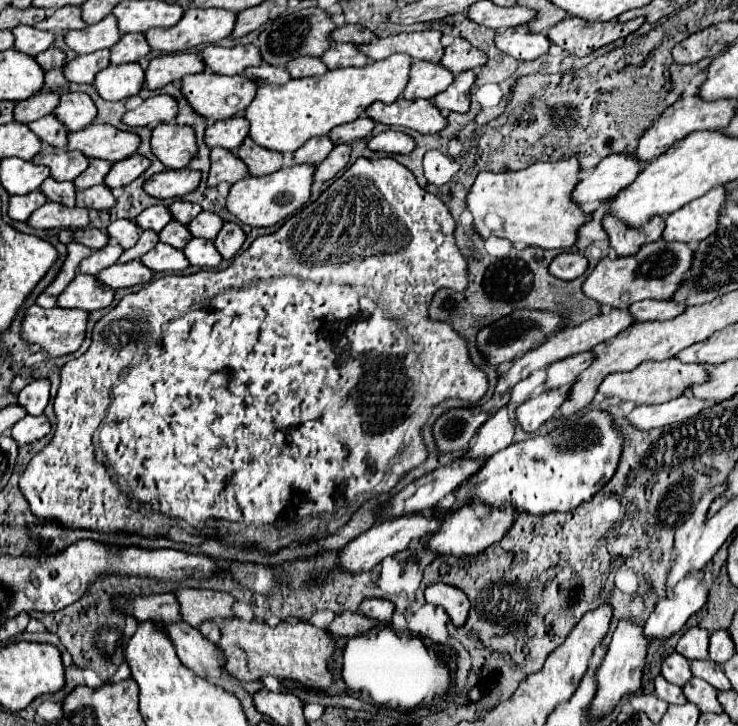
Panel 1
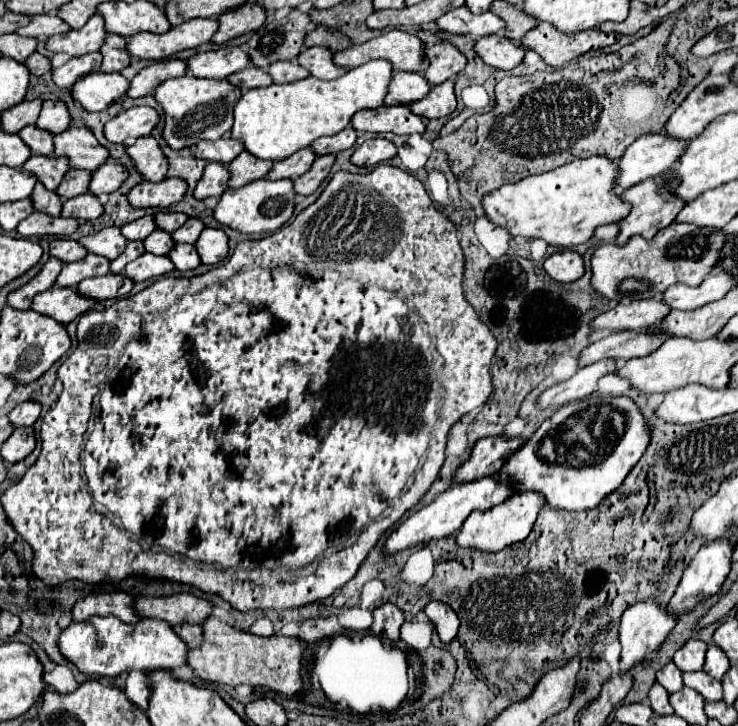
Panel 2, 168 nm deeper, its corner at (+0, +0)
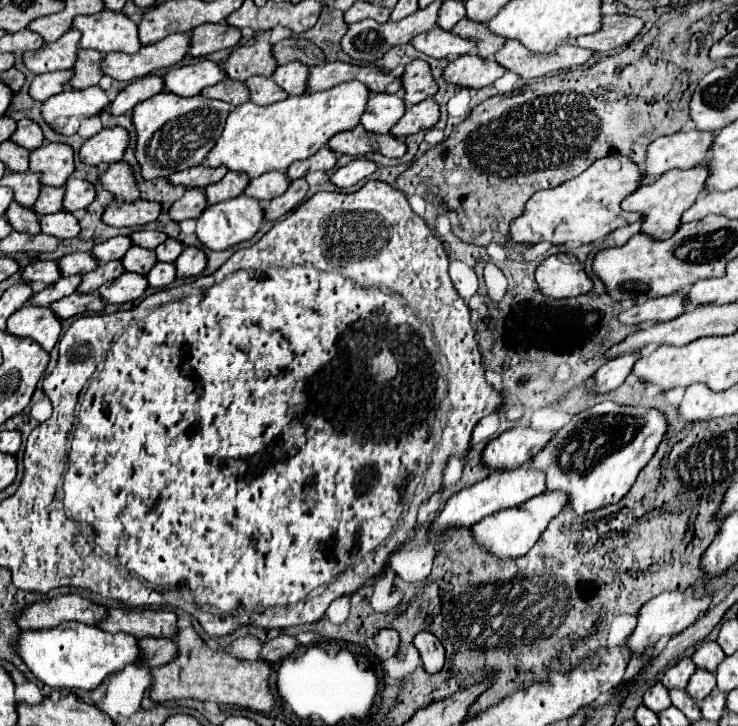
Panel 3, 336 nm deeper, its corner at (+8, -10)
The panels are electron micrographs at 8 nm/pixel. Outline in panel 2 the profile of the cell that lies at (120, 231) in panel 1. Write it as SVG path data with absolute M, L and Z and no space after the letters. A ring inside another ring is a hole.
M108 226L108 228L102 228L96 234L90 234L90 236L82 238L82 244L88 248L88 252L106 256L108 260L114 260L124 252L128 240L122 236L120 228Z

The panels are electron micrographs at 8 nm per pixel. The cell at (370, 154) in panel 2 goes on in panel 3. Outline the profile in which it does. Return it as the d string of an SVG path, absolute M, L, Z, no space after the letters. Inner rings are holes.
M352 160L334 172L330 176L330 182L338 188L350 188L360 180L368 178L374 170L376 170L376 164L372 160Z

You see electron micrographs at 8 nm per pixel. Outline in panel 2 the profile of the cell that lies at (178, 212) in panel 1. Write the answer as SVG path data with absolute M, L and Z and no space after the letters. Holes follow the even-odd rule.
M158 212L154 216L154 220L156 220L158 228L162 228L166 232L174 232L188 220L188 216L182 212Z

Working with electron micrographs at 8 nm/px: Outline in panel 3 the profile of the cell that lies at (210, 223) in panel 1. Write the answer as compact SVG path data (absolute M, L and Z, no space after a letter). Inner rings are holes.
M168 238L166 242L162 242L154 252L156 252L156 260L158 262L174 262L178 258L178 254L182 252L182 242Z

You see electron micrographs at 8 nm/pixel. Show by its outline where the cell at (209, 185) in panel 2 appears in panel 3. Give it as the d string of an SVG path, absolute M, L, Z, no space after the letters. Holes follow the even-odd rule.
M186 190L184 196L180 200L176 200L170 208L168 214L174 222L182 222L186 218L198 218L204 208L206 208L206 196L204 192L194 192L194 190Z

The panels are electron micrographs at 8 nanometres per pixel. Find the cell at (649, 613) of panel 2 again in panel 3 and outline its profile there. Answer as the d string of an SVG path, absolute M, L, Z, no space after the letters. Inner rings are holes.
M664 592L656 598L652 598L650 602L646 602L638 614L638 626L634 630L634 634L630 636L630 640L626 642L626 646L634 652L634 654L642 654L648 646L654 646L658 644L660 640L666 640L668 636L676 636L680 634L682 630L686 630L690 624L696 622L696 618L700 614L704 614L708 608L710 608L710 602L712 602L712 596L702 596L702 598L694 598L694 596L688 596L684 592Z

